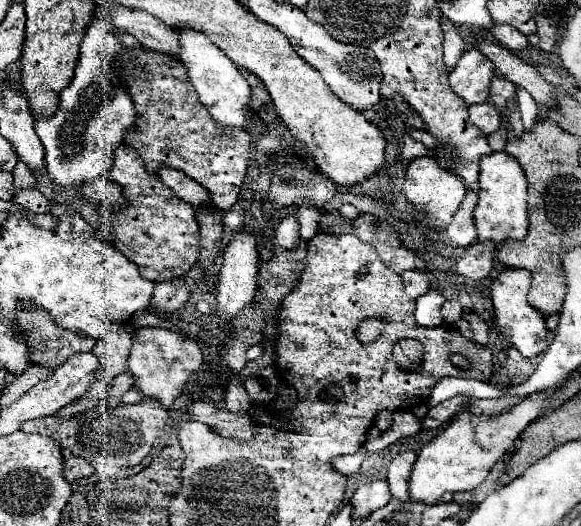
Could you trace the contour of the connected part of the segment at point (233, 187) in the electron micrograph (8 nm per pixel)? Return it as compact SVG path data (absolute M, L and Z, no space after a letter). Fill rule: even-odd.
M146 47L124 49L118 67L120 79L132 95L138 111L136 127L128 131L124 143L142 157L148 173L158 175L162 167L184 171L212 193L218 209L230 209L238 199L248 169L252 151L250 135L232 129L228 131L210 117L178 59Z

